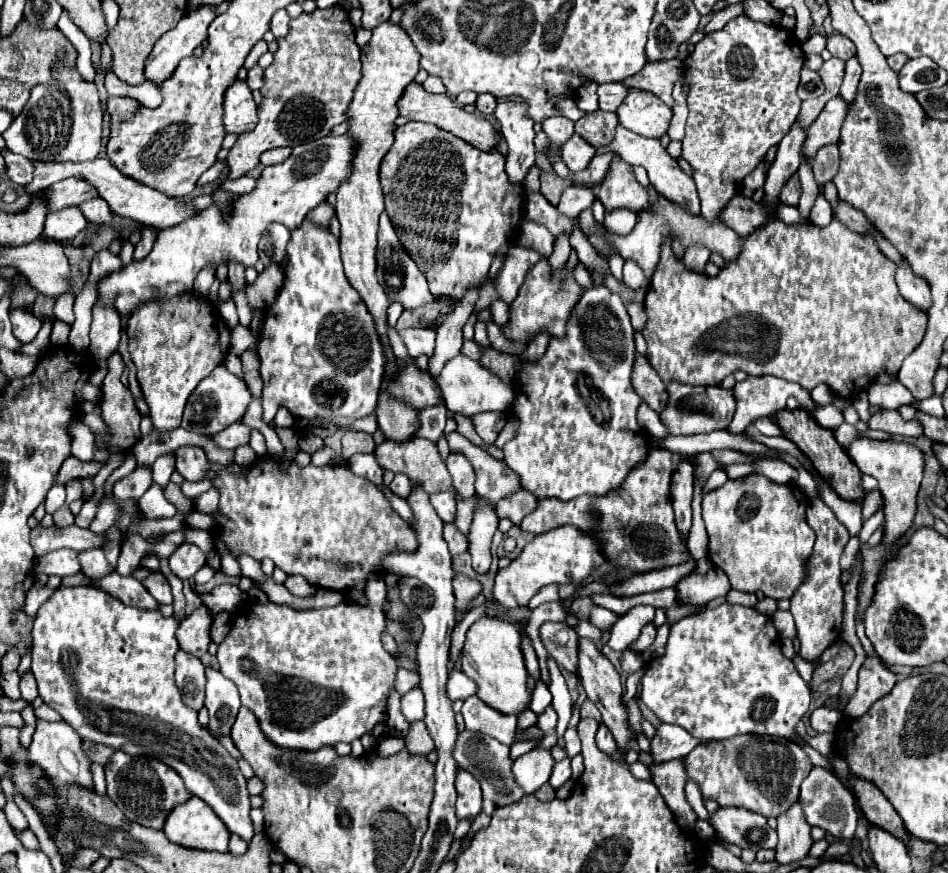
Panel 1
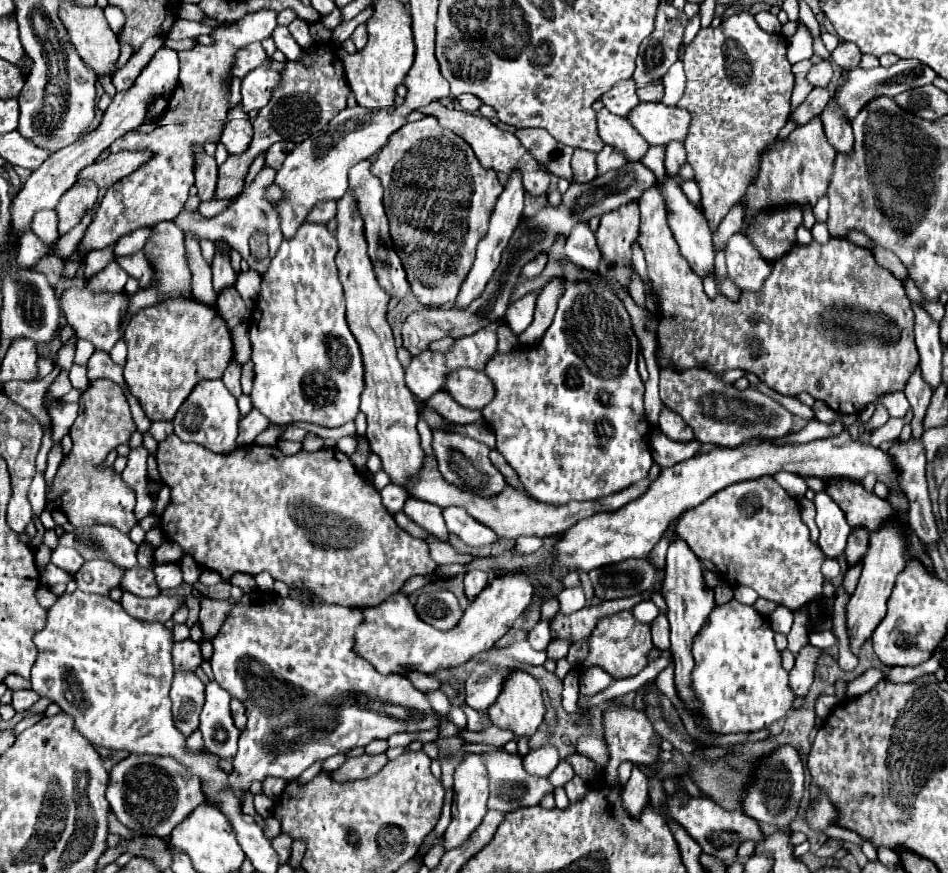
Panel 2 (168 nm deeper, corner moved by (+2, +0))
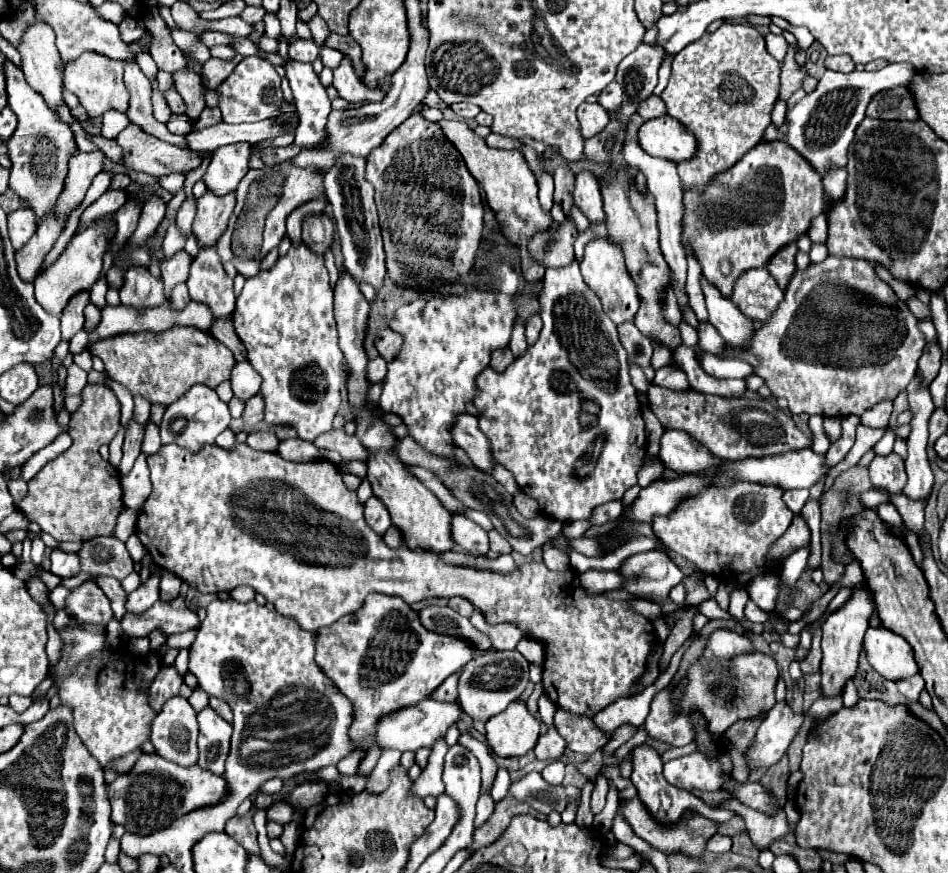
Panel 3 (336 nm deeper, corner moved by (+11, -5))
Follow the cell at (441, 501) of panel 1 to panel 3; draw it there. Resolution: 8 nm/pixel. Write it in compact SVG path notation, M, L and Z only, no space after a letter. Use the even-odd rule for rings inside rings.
M455 514L451 518L451 538L455 542L455 548L459 548L459 550L465 550L471 554L489 552L487 532L463 514Z

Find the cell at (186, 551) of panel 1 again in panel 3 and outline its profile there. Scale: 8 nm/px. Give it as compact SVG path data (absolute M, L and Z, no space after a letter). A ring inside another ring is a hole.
M157 568L137 590L129 594L129 606L127 612L145 612L149 606L153 606L159 600L159 582L161 582L161 570Z

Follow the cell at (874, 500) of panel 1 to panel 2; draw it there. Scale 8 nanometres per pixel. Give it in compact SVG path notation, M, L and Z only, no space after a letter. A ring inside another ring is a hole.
M862 529L852 531L850 537L848 537L848 545L844 549L848 567L854 567L854 565L862 563L864 555L866 555L866 549L868 549L868 531L862 531Z

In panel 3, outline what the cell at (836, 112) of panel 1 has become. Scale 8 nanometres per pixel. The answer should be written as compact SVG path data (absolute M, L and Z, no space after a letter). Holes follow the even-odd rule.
M783 140L761 142L761 144L757 144L753 150L749 150L749 154L745 154L745 158L741 158L741 162L737 162L737 166L729 168L727 172L717 174L717 178L713 178L713 182L709 184L709 188L707 188L705 192L685 190L685 246L689 244L689 246L695 250L697 258L699 258L701 264L703 264L703 274L705 274L705 278L707 278L711 284L715 284L715 286L721 290L721 294L731 296L733 282L737 280L737 276L739 276L741 272L745 272L745 270L749 270L749 268L765 266L767 260L769 260L781 246L785 246L785 244L789 244L789 242L795 242L799 234L807 232L811 220L813 220L815 216L819 216L819 214L823 212L823 208L825 208L825 192L823 192L821 174L819 174L797 150L793 150L793 146L789 146L787 142L783 142Z

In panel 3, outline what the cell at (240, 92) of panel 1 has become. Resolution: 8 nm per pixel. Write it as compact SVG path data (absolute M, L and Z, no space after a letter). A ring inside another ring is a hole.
M247 142L219 146L213 150L213 160L203 176L207 188L219 196L233 192L249 170L249 154L251 144Z

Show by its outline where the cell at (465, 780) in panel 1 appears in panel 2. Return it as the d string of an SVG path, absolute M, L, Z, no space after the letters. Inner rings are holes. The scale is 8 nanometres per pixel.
M468 753L464 755L464 759L458 763L456 771L454 771L454 803L452 803L452 821L444 833L444 849L456 849L460 847L470 835L472 831L482 823L484 815L486 815L486 801L488 801L488 771L486 765L482 761L480 755L476 753Z

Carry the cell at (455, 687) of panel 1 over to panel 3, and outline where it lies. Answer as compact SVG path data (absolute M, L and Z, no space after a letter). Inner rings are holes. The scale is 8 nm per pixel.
M489 648L477 654L471 662L461 668L459 674L459 704L473 720L489 720L503 712L509 702L519 698L529 682L529 662L517 650L495 650Z

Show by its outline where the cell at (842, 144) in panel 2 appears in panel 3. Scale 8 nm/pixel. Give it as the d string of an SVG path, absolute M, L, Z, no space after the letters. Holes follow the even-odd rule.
M829 166L829 172L825 174L825 180L823 180L825 192L833 198L845 194L845 180L847 180L847 170L845 168Z

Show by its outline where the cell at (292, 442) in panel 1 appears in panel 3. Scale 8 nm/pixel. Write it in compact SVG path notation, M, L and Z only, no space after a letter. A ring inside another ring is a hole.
M293 438L293 440L281 440L277 452L285 458L285 460L293 460L293 462L307 462L311 458L319 458L319 450L313 446L313 442L305 442L301 438Z

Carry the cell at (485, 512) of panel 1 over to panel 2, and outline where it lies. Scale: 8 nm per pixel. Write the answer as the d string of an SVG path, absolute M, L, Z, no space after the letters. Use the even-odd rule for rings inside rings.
M468 571L464 575L464 593L470 601L474 601L474 597L478 597L478 593L488 585L488 573L484 571Z

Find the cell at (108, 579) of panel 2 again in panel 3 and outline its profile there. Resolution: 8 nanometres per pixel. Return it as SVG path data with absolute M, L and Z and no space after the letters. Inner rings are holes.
M85 580L81 586L73 588L67 596L67 610L85 622L109 622L113 610L109 606L109 598L105 598L103 590L95 580Z

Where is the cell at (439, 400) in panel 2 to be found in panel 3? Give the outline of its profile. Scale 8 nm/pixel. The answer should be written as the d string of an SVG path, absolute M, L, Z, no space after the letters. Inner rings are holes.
M459 414L455 418L455 426L451 426L453 430L453 440L457 446L461 446L469 458L473 460L475 468L479 470L489 470L493 466L493 456L489 454L489 442L487 438L481 434L479 426L477 426L477 418L473 414Z

